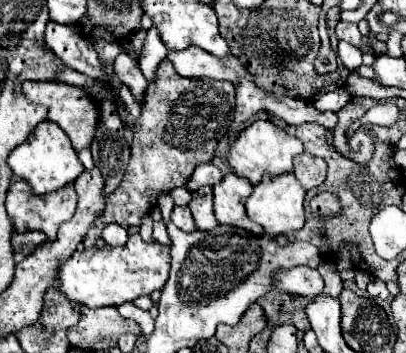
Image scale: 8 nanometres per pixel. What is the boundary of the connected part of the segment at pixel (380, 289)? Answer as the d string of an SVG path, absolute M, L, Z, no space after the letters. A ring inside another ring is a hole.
M370 278L370 284L368 284L368 294L370 294L370 298L388 298L390 296L390 292L388 292L388 288L386 288L386 284L382 282L382 280L378 280L378 278Z

